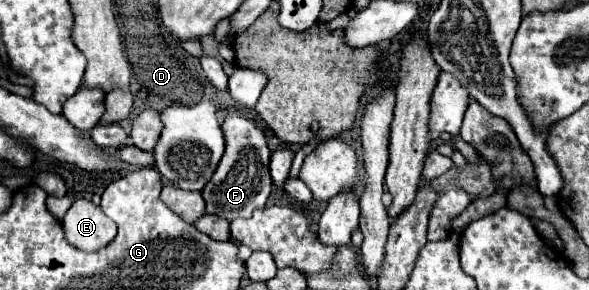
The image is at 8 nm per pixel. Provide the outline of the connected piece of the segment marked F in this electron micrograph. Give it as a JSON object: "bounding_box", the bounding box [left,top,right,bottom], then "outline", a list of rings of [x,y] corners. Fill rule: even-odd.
{"bounding_box":[202,117,272,221],"outline":[[[226,117],[222,131],[226,137],[226,153],[210,183],[206,183],[206,187],[202,189],[202,197],[206,201],[206,213],[234,221],[238,217],[250,217],[254,209],[262,209],[266,205],[266,199],[272,191],[272,179],[268,171],[270,149],[266,145],[264,133],[246,117]]]}

